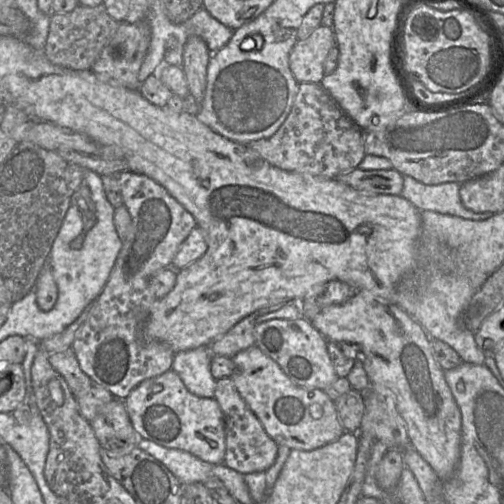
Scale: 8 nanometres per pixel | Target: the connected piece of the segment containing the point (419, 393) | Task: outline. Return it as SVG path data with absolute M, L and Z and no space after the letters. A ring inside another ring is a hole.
M357 290L346 302L323 308L310 322L327 341L346 343L356 351L355 359L362 363L370 385L382 385L394 394L397 411L406 424L409 444L429 463L439 479L449 479L460 455L461 412L447 385L444 371L432 355L432 339L422 326L393 301L367 290Z

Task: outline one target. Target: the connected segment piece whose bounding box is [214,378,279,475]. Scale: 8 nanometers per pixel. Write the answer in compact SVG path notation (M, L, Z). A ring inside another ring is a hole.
M231 378L216 381L214 398L222 410L225 421L224 464L243 475L268 470L276 460L279 445L267 434L260 420L240 396Z

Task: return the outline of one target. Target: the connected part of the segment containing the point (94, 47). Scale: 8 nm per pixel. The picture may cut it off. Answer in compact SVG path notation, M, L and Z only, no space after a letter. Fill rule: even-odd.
M104 5L77 6L68 13L51 13L50 25L43 53L54 65L71 70L91 70L102 49L119 27Z

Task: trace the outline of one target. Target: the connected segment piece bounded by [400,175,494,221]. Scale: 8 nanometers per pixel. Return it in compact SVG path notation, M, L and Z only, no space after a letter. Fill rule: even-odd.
M403 175L403 180L400 196L411 202L419 211L434 211L474 221L484 221L494 215L490 212L475 213L467 209L460 199L459 183L427 185L407 175Z

